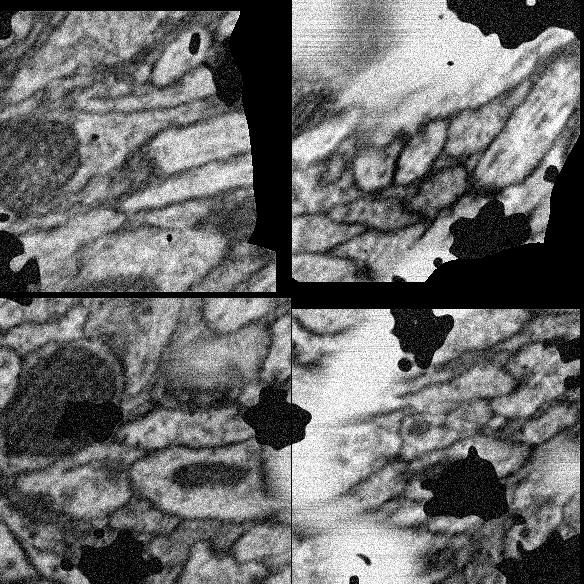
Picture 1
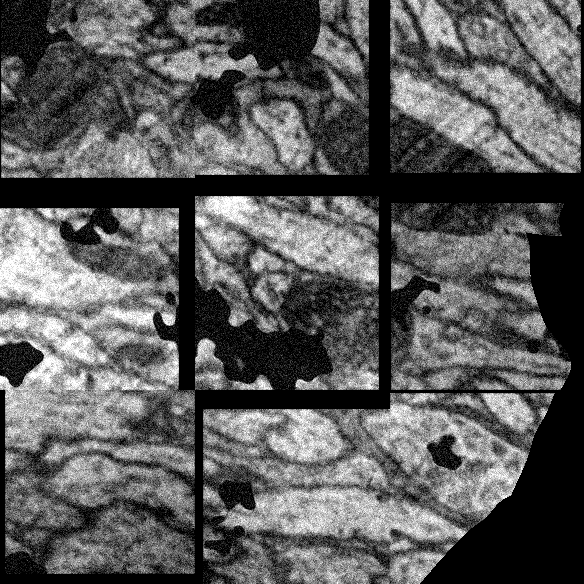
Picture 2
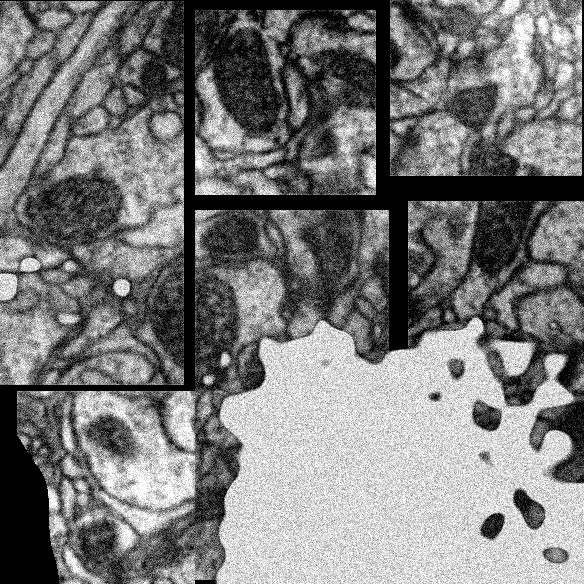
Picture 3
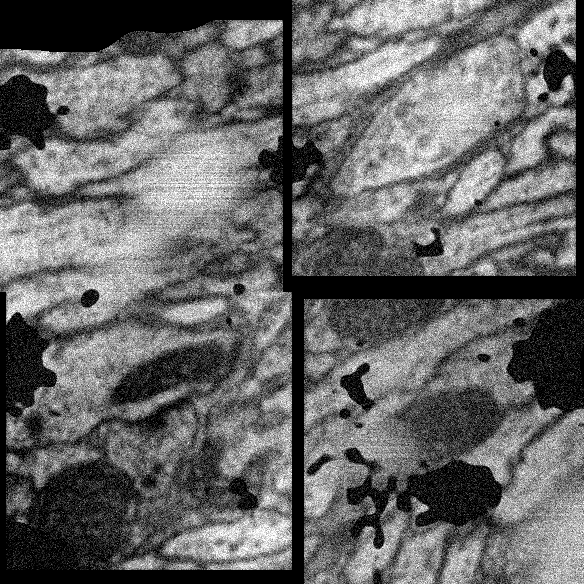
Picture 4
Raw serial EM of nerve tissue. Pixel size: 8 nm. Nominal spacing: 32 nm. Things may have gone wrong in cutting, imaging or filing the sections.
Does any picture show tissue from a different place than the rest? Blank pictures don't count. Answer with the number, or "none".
3

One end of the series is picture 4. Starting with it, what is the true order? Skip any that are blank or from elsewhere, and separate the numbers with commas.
4, 2, 1

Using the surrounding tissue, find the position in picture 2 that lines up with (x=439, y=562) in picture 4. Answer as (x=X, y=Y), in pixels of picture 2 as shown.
(x=418, y=38)

